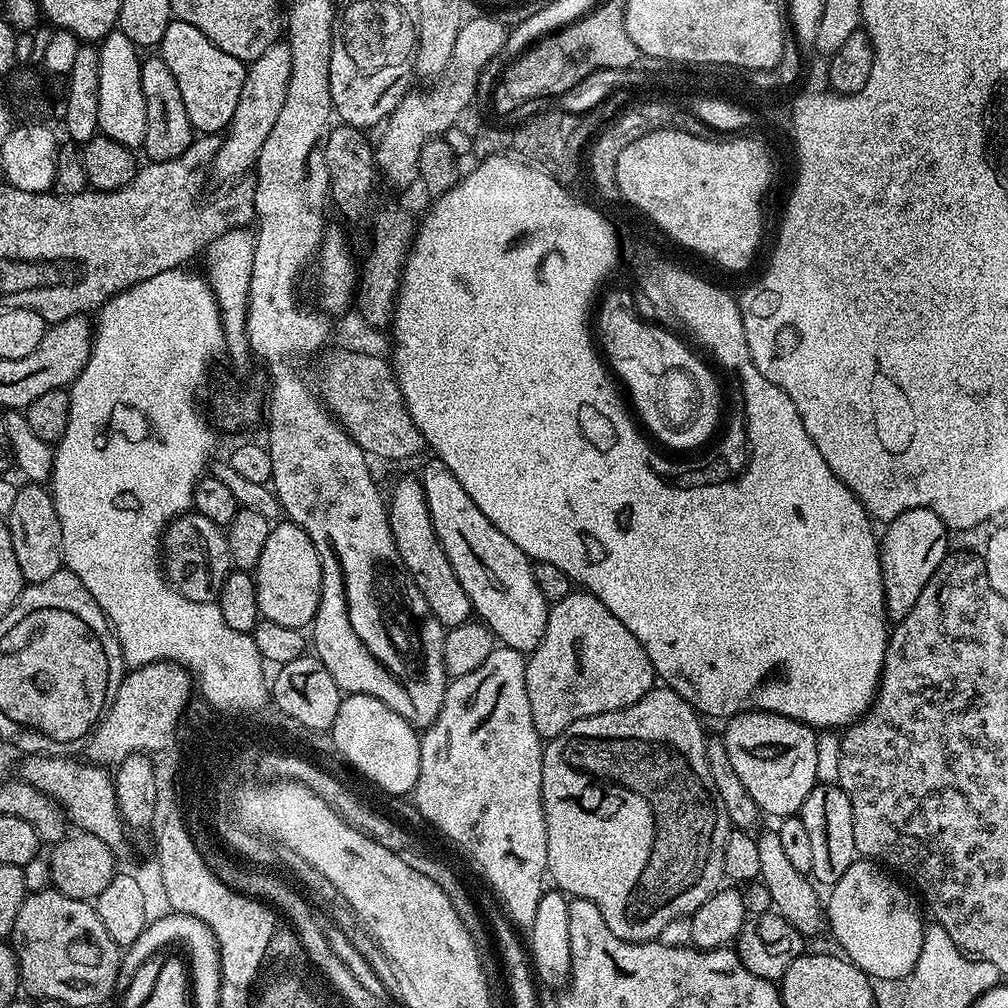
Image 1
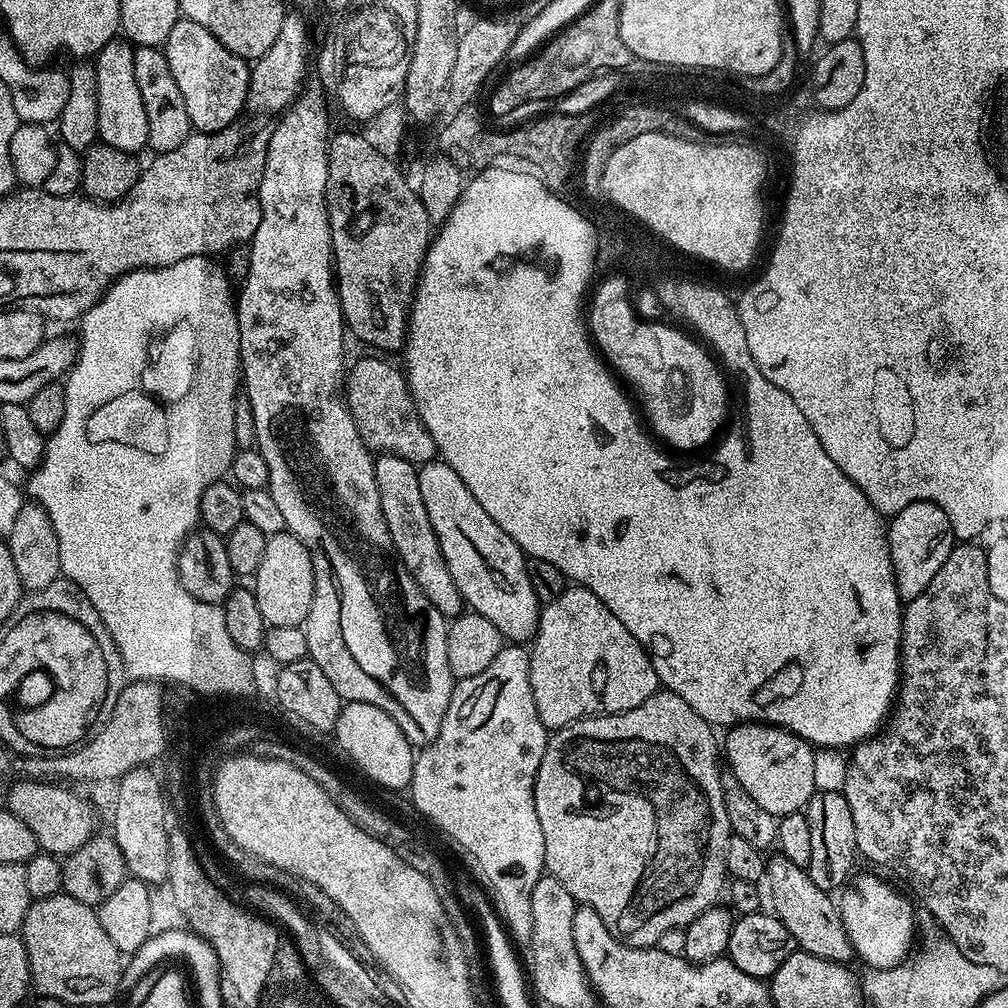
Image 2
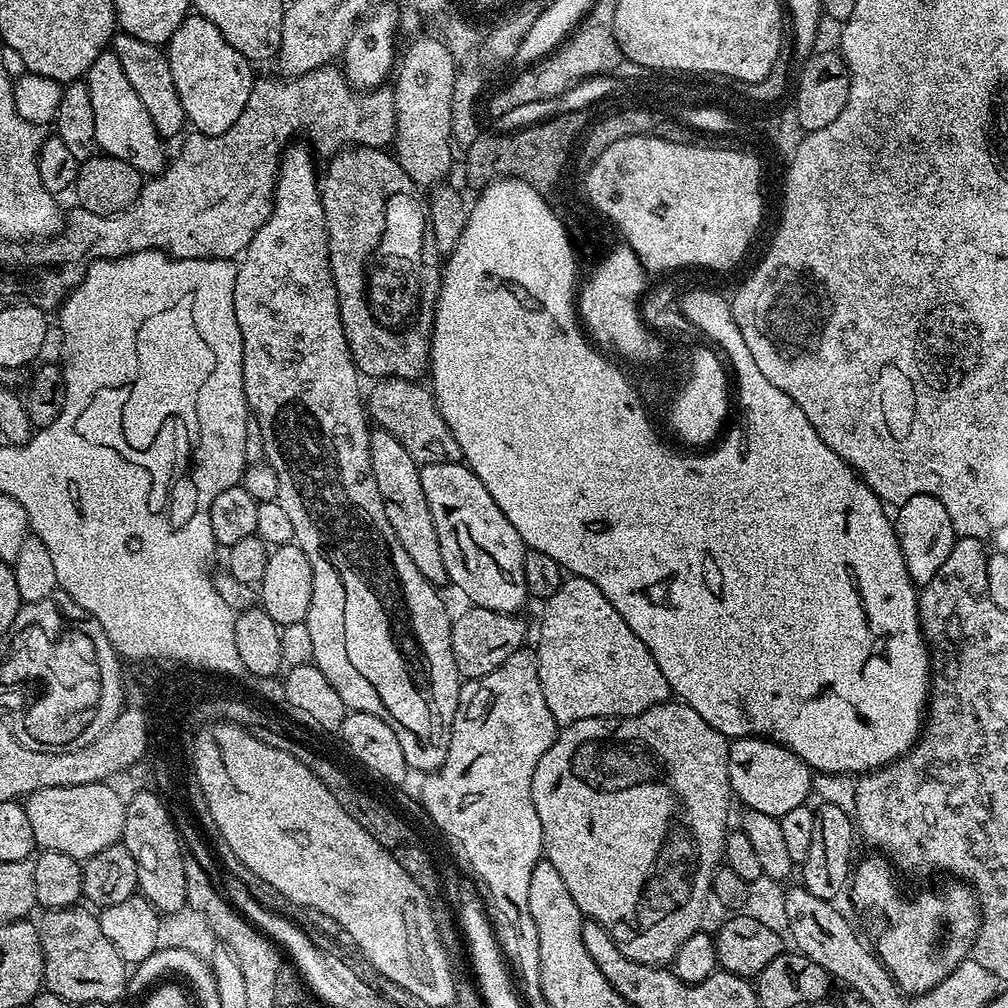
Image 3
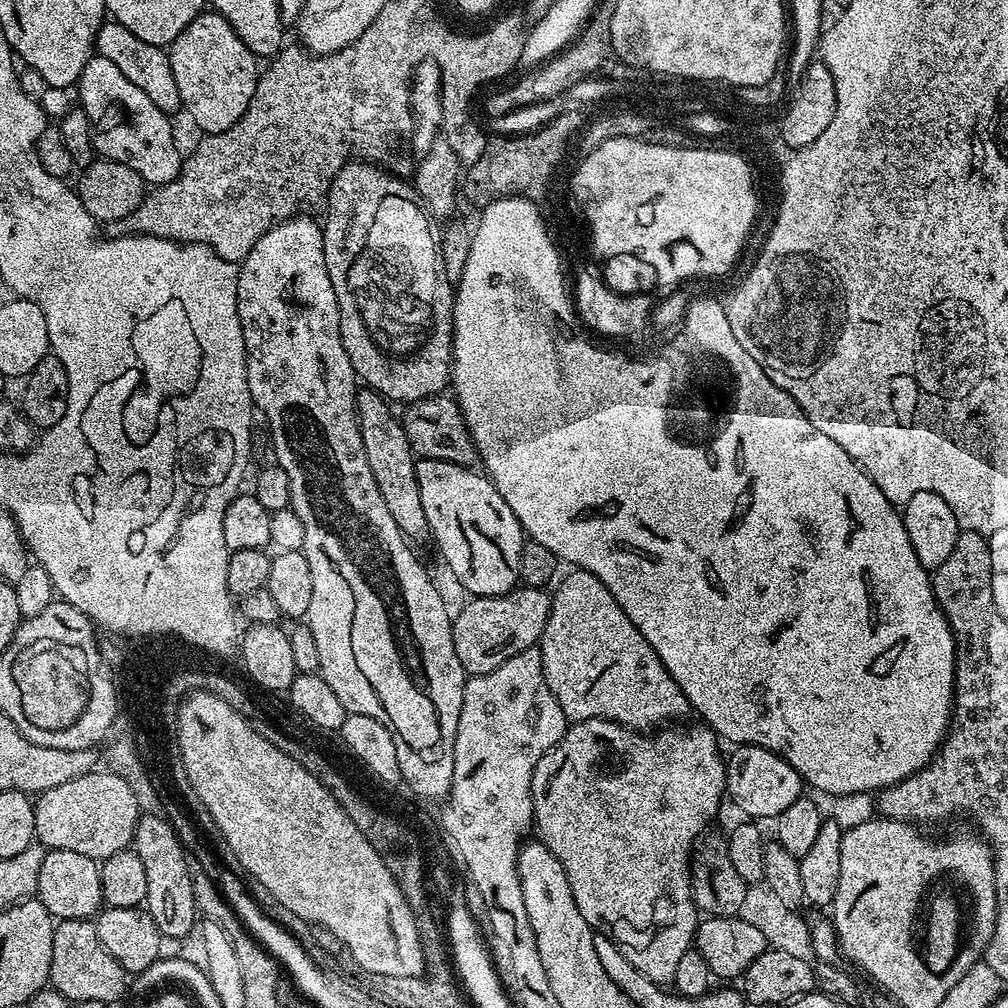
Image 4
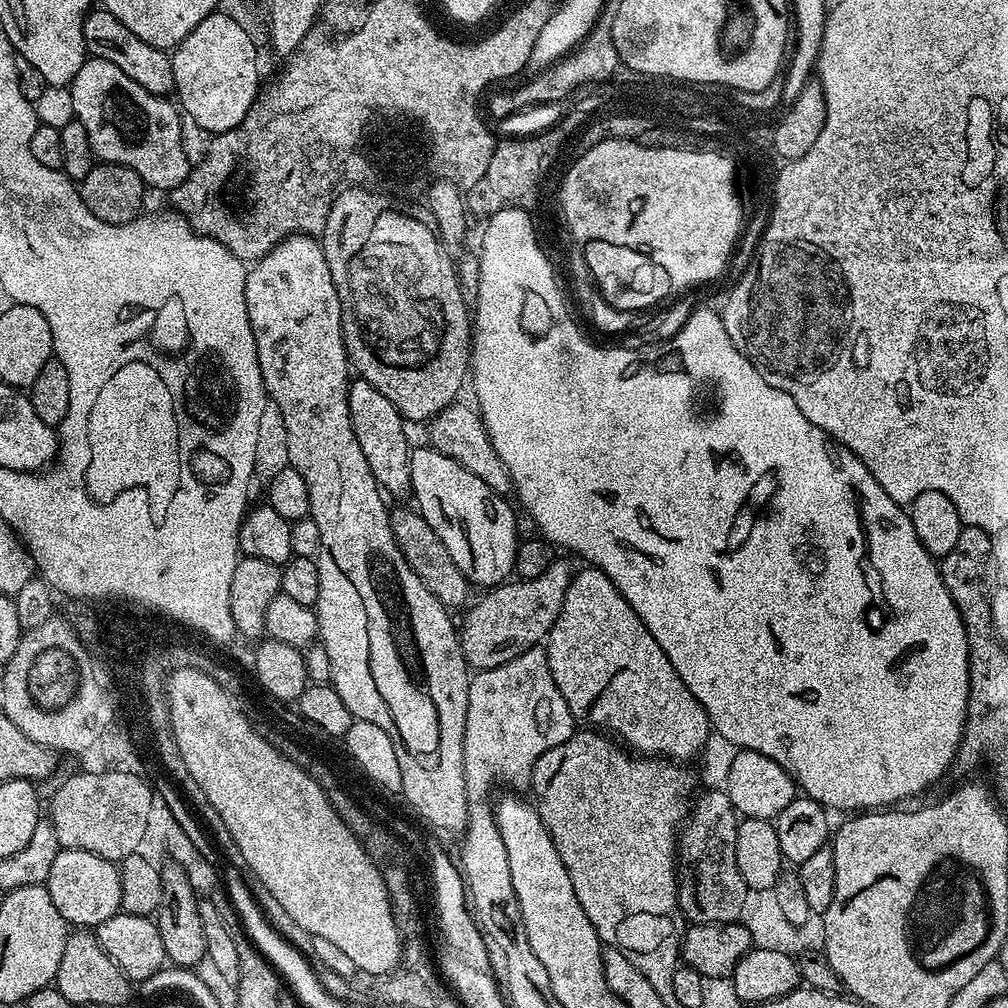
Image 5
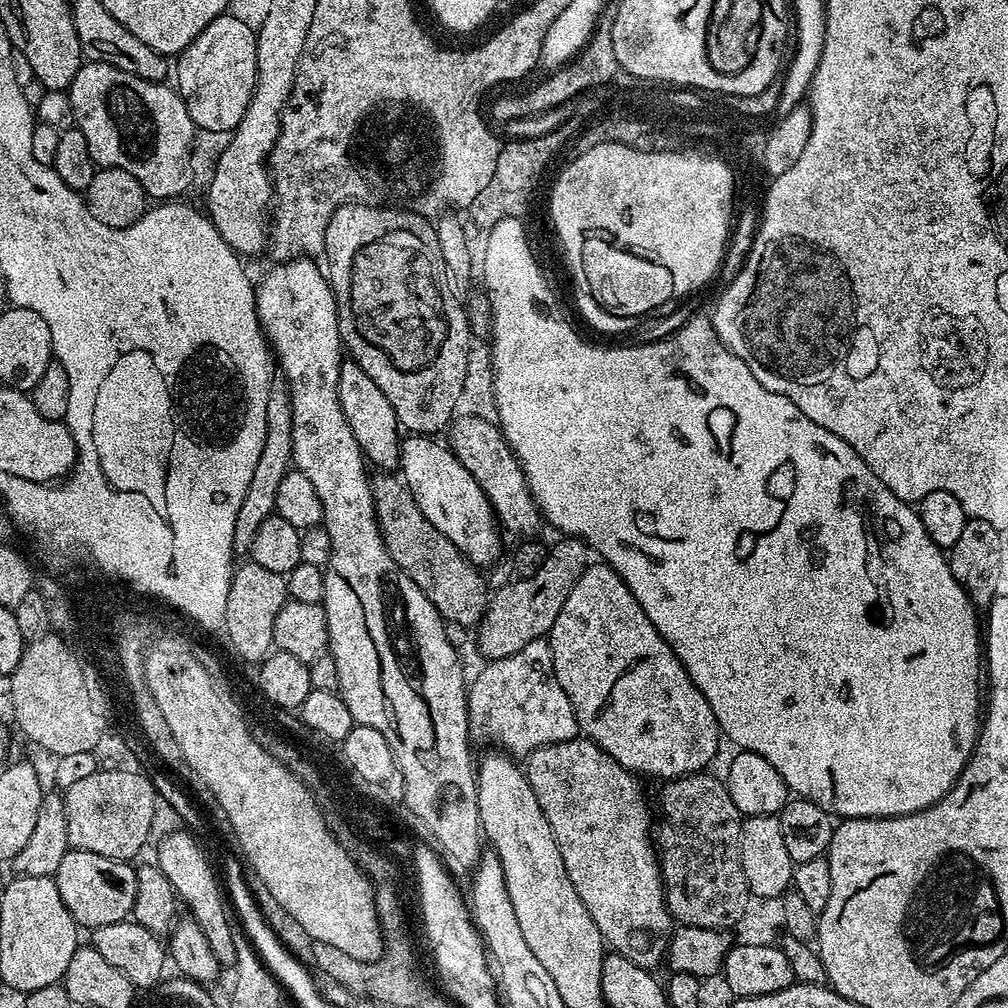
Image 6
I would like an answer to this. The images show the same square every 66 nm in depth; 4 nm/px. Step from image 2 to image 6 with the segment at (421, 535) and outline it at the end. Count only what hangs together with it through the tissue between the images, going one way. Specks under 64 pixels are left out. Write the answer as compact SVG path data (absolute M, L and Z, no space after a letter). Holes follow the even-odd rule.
M351 358L345 359L338 374L338 402L340 411L346 418L354 438L364 451L365 461L374 464L378 470L396 470L400 467L400 442L402 429L394 414L394 406L386 399L386 394L378 390L378 385Z

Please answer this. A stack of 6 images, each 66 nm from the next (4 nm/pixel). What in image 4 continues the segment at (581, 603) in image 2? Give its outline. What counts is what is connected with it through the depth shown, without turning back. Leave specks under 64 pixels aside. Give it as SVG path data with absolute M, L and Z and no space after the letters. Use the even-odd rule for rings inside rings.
M586 570L569 573L551 593L550 618L538 645L546 686L562 706L564 717L569 722L613 720L625 728L652 730L689 715L686 694L670 678L662 658L642 638L638 626L626 618L610 590Z

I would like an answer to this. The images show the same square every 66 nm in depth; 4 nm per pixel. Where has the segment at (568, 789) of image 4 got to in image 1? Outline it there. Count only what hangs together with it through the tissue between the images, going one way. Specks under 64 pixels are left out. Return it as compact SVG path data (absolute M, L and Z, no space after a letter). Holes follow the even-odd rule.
M667 686L653 687L638 702L626 706L622 710L603 712L590 718L582 718L574 722L562 734L547 741L542 748L542 806L546 822L546 854L547 875L559 891L578 900L589 900L598 906L606 926L620 940L635 940L643 942L655 940L660 931L671 920L679 916L687 917L706 898L713 896L725 879L722 866L722 850L726 846L726 838L730 831L730 821L724 815L724 809L718 803L711 776L708 775L708 759L706 750L708 740L704 736L704 728L700 725L698 714L692 705L687 704L681 696Z

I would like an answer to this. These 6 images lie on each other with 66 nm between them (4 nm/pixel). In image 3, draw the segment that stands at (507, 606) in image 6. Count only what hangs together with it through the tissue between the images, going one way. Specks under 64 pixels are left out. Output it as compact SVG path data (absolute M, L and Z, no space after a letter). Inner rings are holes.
M475 606L469 607L467 610L469 612L462 613L460 617L457 615L452 621L454 662L464 680L481 680L486 674L501 668L506 662L506 658L510 658L517 650L525 647L524 635L527 634L528 628L519 620L521 617L516 614L495 612L494 610L486 610Z

